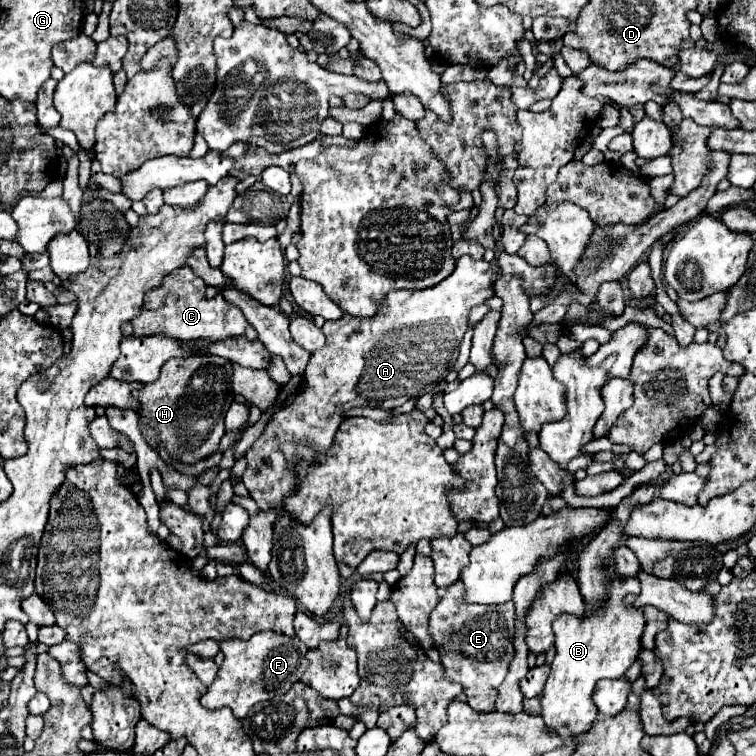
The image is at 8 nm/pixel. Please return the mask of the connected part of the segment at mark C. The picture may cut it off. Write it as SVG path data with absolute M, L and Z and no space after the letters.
M178 267L162 279L162 285L150 289L144 297L144 305L138 317L132 319L134 335L166 335L178 341L192 341L206 337L212 341L218 339L236 339L244 337L248 321L244 313L226 303L222 295L214 299L204 299L204 281L192 273L190 267Z

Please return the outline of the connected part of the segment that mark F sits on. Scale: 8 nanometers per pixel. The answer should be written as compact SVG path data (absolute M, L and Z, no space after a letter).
M274 631L256 633L248 641L226 639L220 643L220 651L224 653L224 663L220 665L214 683L208 687L200 701L206 709L230 707L238 719L244 719L256 703L286 693L296 681L300 681L308 663L308 647L298 637L278 635Z

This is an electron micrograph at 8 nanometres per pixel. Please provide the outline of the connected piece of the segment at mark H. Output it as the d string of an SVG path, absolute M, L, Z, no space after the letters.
M190 355L166 361L156 381L146 383L142 391L134 391L134 399L140 401L138 425L146 427L146 443L156 449L156 439L160 439L170 457L186 465L214 453L224 435L224 415L234 401L230 375L232 363L218 355Z

